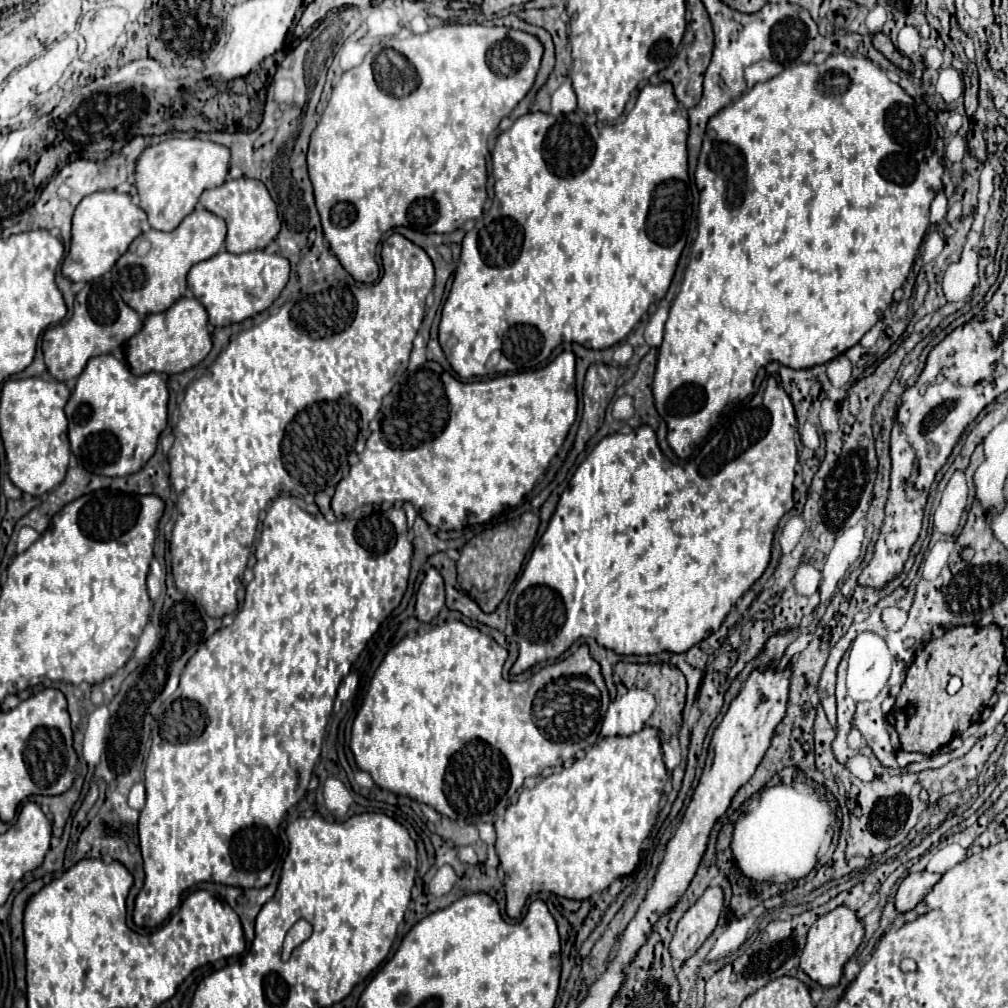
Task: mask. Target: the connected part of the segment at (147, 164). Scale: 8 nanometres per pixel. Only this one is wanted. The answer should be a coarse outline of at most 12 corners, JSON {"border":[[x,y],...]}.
{"border":[[170,138],[136,160],[138,206],[174,230],[206,188],[222,186],[230,150]]}

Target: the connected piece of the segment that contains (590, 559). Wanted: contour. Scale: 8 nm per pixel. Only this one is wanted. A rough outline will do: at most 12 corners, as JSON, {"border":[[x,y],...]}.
{"border":[[768,378],[686,466],[604,436],[516,582],[522,674],[686,652],[764,574],[798,464]]}

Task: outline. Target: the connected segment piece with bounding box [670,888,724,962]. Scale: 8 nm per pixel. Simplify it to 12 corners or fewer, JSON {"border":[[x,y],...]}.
{"border":[[708,888],[680,918],[670,954],[684,962],[716,928],[722,890]]}

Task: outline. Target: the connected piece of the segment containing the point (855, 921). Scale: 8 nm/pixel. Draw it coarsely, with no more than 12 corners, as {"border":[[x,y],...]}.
{"border":[[846,906],[820,916],[800,968],[836,986],[864,924]]}

